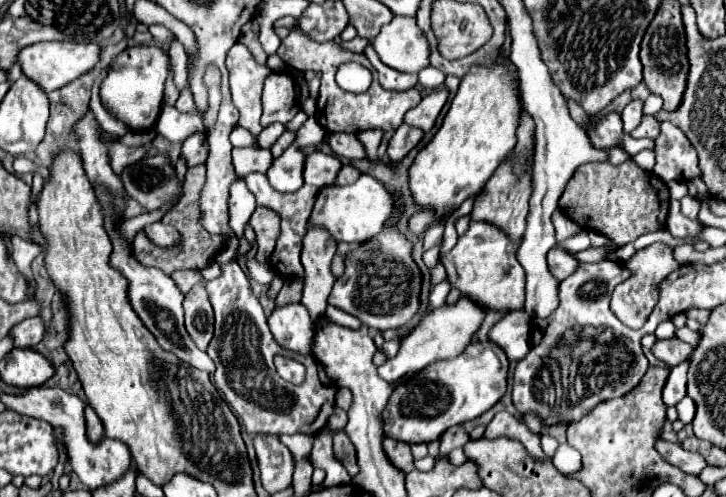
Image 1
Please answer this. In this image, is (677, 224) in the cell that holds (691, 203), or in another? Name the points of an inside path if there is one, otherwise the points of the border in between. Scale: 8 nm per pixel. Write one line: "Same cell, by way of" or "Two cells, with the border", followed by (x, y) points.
Two cells, with the border (680, 201), (680, 212), (690, 220), (698, 219)

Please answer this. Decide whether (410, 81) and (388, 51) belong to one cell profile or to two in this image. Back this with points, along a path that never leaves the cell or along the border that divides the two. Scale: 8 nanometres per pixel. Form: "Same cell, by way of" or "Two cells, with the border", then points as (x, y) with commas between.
Two cells, with the border (371, 45), (386, 66), (398, 72), (418, 75)

